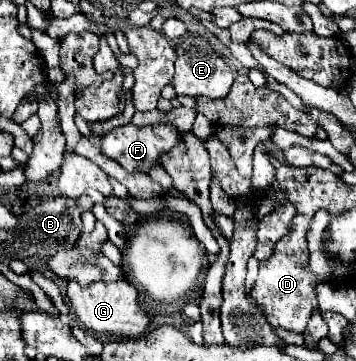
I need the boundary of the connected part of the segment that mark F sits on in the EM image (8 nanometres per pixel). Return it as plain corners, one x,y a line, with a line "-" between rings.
167,122
167,124
151,124
151,126
143,126
143,128
137,128
133,124
125,124
125,126
119,126
111,132
107,132
101,140
101,150
105,156
117,160
127,172
135,174
135,172
141,172
141,174
149,174
149,170
159,162
159,158
163,154
169,154
175,146
181,144
181,132
177,130
175,124

